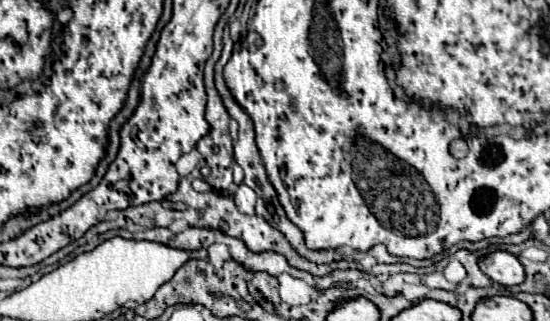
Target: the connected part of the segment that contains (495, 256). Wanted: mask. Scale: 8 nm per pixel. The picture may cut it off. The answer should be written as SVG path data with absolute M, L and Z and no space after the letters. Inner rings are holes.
M493 251L479 259L479 269L491 277L495 283L501 283L505 287L519 285L525 279L523 265L519 259L507 251Z

